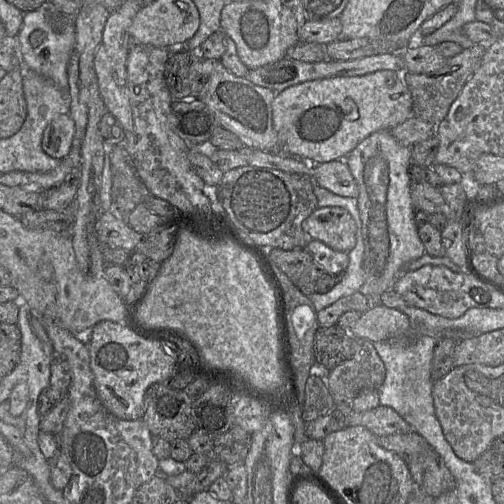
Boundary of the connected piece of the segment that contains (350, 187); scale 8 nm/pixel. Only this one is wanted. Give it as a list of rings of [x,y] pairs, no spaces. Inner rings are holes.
[[[336,159],[312,166],[315,183],[343,196],[358,199],[359,188],[345,159]]]

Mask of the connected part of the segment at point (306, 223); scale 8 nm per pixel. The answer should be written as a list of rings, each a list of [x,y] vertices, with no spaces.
[[[343,207],[316,208],[302,223],[308,239],[323,242],[330,248],[348,253],[357,242],[356,223]]]

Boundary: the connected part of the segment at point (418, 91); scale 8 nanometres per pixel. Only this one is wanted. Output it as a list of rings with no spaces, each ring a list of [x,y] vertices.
[[[474,43],[472,47],[463,49],[461,53],[448,58],[446,64],[435,72],[426,74],[402,72],[403,80],[412,96],[413,115],[436,127],[446,117],[451,104],[480,65],[486,50],[487,45]]]

